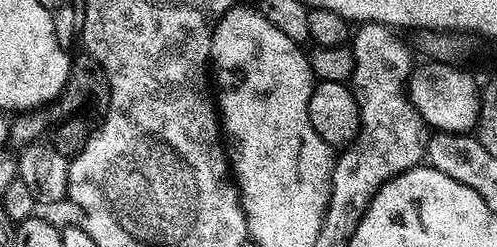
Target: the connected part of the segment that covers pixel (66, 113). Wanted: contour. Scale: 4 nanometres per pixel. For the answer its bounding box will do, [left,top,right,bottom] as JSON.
[50,51,111,155]

